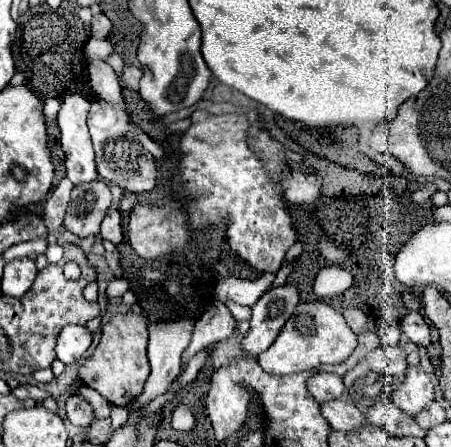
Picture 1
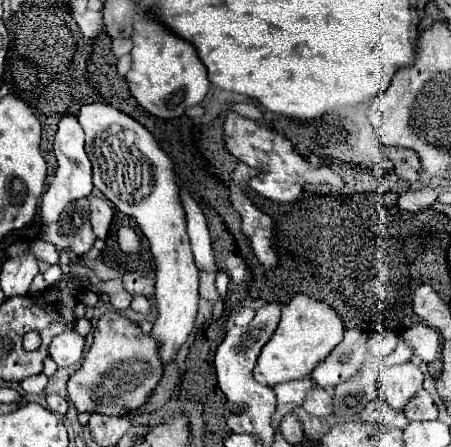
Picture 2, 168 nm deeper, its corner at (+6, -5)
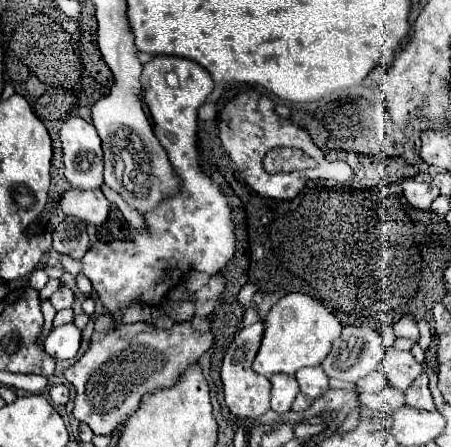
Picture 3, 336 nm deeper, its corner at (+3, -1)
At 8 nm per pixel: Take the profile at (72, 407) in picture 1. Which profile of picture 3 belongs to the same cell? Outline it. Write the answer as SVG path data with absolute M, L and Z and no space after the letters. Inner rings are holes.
M53 385L49 393L55 405L65 405L69 401L69 389L65 385Z

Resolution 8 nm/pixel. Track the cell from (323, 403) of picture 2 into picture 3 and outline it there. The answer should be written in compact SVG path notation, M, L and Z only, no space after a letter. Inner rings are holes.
M319 365L297 371L295 379L299 381L301 393L305 393L311 399L319 399L329 389L329 379L327 379L325 371Z

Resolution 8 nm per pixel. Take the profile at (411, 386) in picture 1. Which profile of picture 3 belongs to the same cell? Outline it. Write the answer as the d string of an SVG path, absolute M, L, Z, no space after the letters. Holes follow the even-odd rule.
M387 349L385 359L379 365L379 371L387 377L389 385L397 391L407 391L411 383L423 373L421 363L415 361L411 351Z

